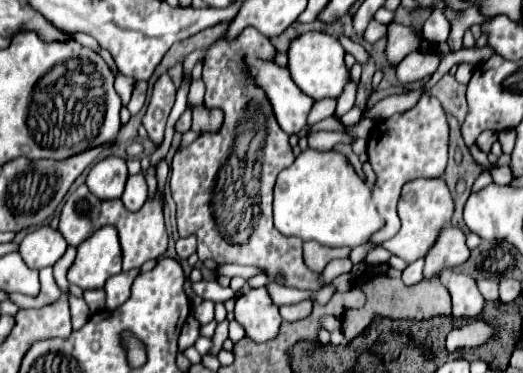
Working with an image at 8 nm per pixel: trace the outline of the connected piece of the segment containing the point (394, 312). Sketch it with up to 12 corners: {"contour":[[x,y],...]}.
{"contour":[[374,275],[362,283],[366,305],[348,309],[346,341],[376,317],[432,319],[452,315],[440,279],[406,287]]}

